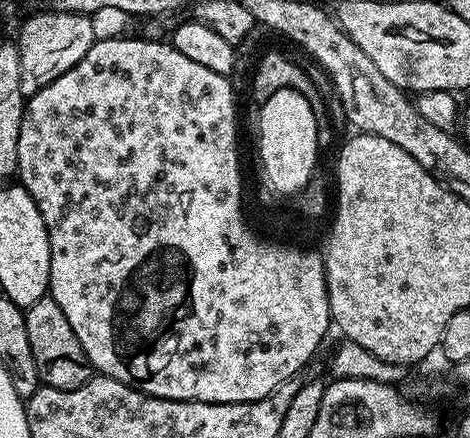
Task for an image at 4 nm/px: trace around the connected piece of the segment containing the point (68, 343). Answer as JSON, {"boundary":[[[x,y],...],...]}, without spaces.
{"boundary":[[[42,298],[37,300],[37,304],[26,307],[25,328],[29,331],[29,345],[33,347],[33,360],[37,360],[37,372],[42,385],[72,390],[91,379],[93,367],[85,356],[85,348],[81,348],[77,332],[73,332],[69,320],[65,320],[65,312],[57,308],[52,298]]]}

